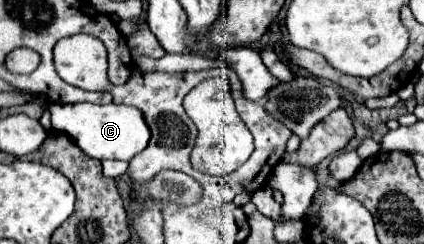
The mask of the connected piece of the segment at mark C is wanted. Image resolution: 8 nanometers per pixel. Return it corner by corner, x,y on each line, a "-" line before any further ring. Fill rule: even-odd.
78,103
78,105
50,105
52,113
52,129
60,133
68,133
72,141
94,159
122,159
130,161
134,155
146,149
150,139
150,129
142,117
142,111
130,105
94,105
94,103

